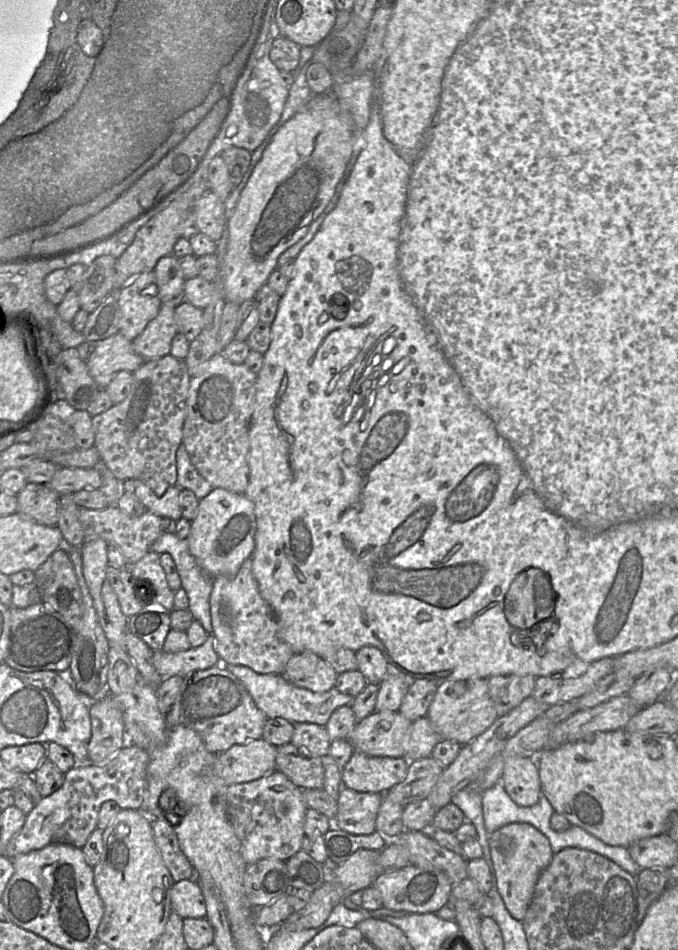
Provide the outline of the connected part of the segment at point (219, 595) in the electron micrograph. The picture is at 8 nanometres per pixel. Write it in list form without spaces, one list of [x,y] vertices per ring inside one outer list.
[[[252,556],[243,562],[234,577],[213,579],[209,604],[214,648],[224,664],[246,666],[259,674],[281,674],[284,671],[295,653],[278,636],[275,612],[262,598],[252,572]]]

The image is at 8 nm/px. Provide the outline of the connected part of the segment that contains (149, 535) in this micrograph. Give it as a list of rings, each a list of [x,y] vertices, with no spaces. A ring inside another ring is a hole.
[[[108,506],[102,510],[81,508],[79,513],[85,540],[101,538],[108,544],[117,546],[125,557],[128,566],[138,562],[151,550],[152,544],[163,533],[162,518],[148,510],[141,516],[132,517],[117,506]]]

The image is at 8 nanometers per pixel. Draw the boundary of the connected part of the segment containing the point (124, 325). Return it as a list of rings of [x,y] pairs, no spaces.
[[[154,271],[141,273],[116,293],[119,333],[132,341],[157,316],[162,305]]]

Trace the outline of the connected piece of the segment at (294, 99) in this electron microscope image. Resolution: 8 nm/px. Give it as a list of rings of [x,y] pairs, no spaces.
[[[307,62],[302,67],[298,77],[289,87],[289,94],[279,121],[270,130],[267,137],[274,137],[277,131],[296,113],[302,110],[313,95],[307,83],[306,71],[313,62]]]

